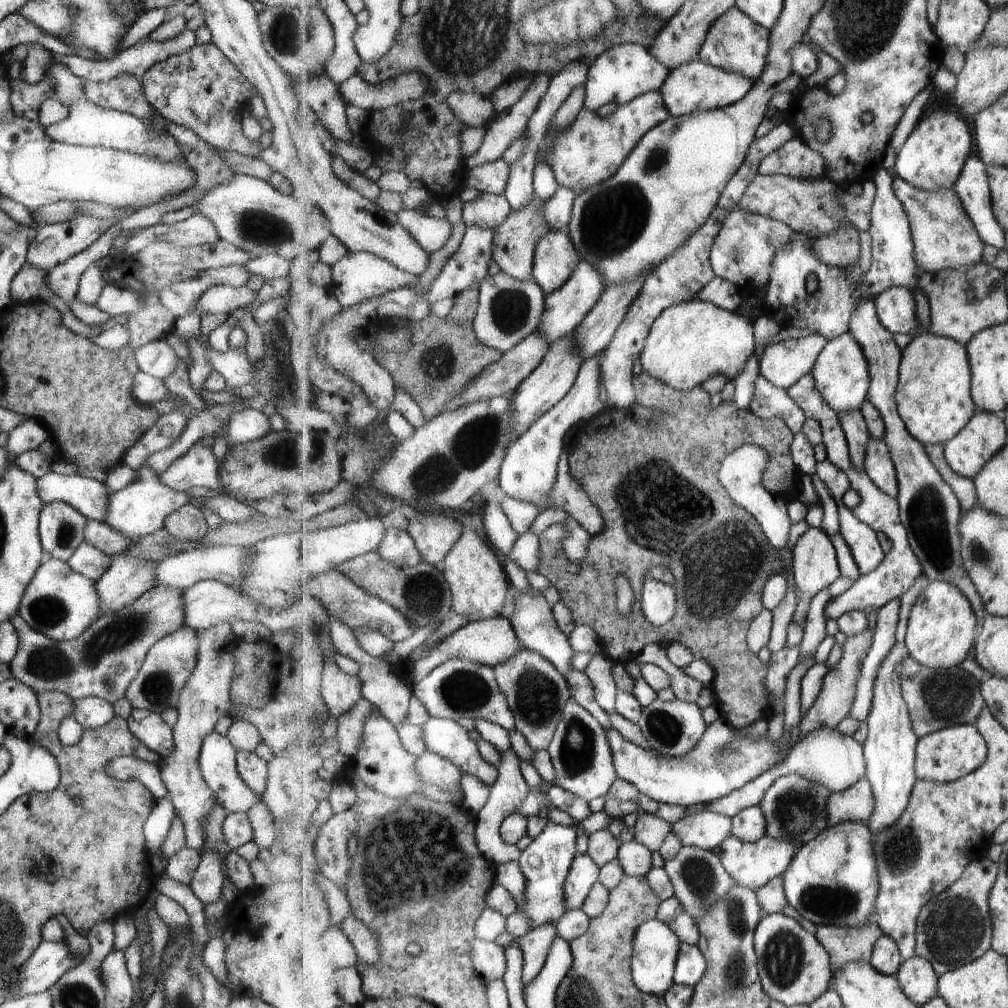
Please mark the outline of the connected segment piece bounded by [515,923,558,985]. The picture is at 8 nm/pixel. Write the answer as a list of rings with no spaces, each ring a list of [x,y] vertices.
[[[552,923],[540,926],[538,929],[531,929],[529,934],[518,937],[515,940],[524,954],[524,984],[530,983],[547,962],[553,941],[558,937],[558,928]]]

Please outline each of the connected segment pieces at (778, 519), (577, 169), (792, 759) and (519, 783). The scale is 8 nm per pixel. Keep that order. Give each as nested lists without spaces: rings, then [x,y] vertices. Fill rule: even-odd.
[[[756,444],[743,445],[727,455],[717,476],[719,476],[719,482],[721,482],[727,494],[730,494],[739,506],[757,519],[771,546],[780,551],[789,544],[792,520],[788,515],[789,501],[769,492],[764,485],[764,473],[768,468],[769,461],[768,452],[763,447]]]
[[[660,91],[647,93],[626,105],[617,105],[616,111],[606,119],[599,118],[595,111],[584,107],[572,125],[554,136],[554,149],[546,156],[546,162],[553,169],[560,186],[577,187],[584,192],[591,190],[615,176],[640,140],[671,116]]]
[[[821,727],[798,740],[790,755],[781,764],[768,771],[770,784],[779,777],[798,774],[810,781],[826,786],[832,793],[840,793],[855,786],[868,771],[864,753],[864,745],[855,742],[851,734],[841,733],[840,730]]]
[[[511,748],[506,749],[505,752],[499,752],[500,764],[497,768],[499,776],[497,776],[497,782],[490,787],[489,795],[478,811],[475,814],[475,836],[477,838],[477,846],[480,851],[490,861],[493,861],[497,865],[508,863],[509,861],[517,861],[520,855],[520,851],[515,844],[509,844],[502,840],[499,832],[502,822],[511,814],[520,813],[519,808],[527,798],[527,794],[532,791],[527,781],[524,779],[523,773],[520,769],[520,758],[516,752]]]

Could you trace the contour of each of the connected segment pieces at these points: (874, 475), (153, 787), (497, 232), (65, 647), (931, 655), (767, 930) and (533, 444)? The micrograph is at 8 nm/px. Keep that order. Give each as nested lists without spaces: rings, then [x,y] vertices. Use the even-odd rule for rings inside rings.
[[[871,437],[866,448],[864,469],[871,480],[883,492],[897,498],[899,494],[899,480],[896,464],[892,459],[886,440]]]
[[[123,755],[115,757],[106,765],[106,773],[117,780],[138,780],[156,799],[167,796],[161,782],[159,766],[140,758]]]
[[[533,195],[529,204],[523,205],[523,208],[512,208],[505,222],[494,230],[492,258],[499,264],[503,272],[513,275],[522,281],[534,279],[537,243],[540,243],[540,240],[550,230],[554,230],[550,228],[550,224],[545,218],[543,210],[545,203],[539,195]]]
[[[155,585],[115,612],[103,613],[76,637],[66,641],[56,641],[35,632],[15,611],[9,620],[18,634],[16,653],[9,662],[12,678],[27,685],[35,694],[41,691],[59,691],[70,699],[97,697],[112,704],[124,696],[127,685],[137,674],[151,645],[182,625],[182,592],[181,589],[167,585]]]
[[[932,581],[913,607],[905,643],[910,656],[925,666],[956,667],[973,652],[979,628],[976,612],[964,592],[947,581]]]
[[[785,913],[765,914],[756,930],[758,968],[764,991],[785,1004],[813,1004],[830,988],[834,972],[832,959],[820,940],[802,924]]]
[[[600,353],[583,364],[572,391],[555,408],[544,414],[533,428],[514,442],[506,452],[498,484],[502,490],[518,501],[523,501],[540,508],[540,514],[553,509],[550,495],[553,494],[558,479],[560,456],[564,449],[564,436],[581,419],[592,420],[601,412]]]

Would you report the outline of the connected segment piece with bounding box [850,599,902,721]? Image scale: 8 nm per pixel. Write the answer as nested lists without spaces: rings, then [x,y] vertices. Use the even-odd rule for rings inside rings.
[[[895,599],[886,604],[877,615],[872,646],[860,668],[860,679],[857,681],[856,700],[850,716],[855,720],[868,720],[871,712],[875,688],[875,679],[883,659],[891,652],[898,641],[896,634],[900,621],[902,600]]]

